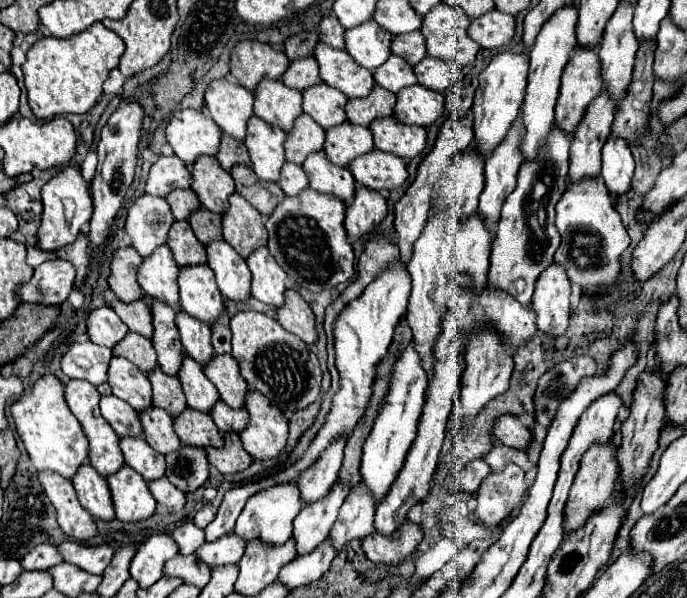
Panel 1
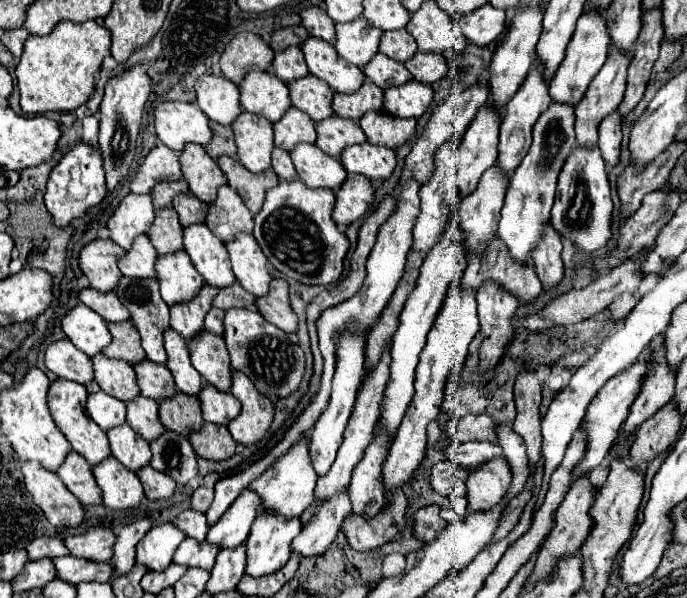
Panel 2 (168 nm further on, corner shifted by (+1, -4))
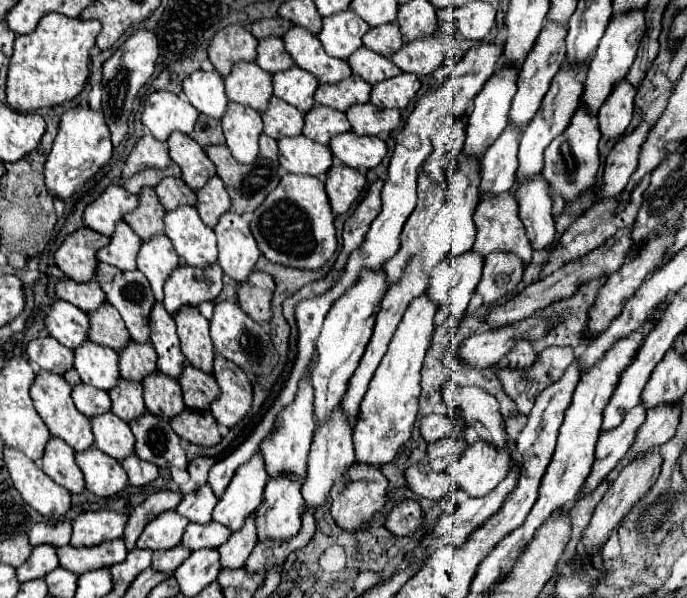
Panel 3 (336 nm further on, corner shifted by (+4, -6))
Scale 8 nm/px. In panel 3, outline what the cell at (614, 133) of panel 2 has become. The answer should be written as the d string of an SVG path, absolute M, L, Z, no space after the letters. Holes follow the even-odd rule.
M627 78L623 82L615 84L615 90L611 90L611 94L605 98L603 106L599 108L599 128L601 134L607 140L615 140L619 138L625 128L631 122L633 116L633 98L637 94L637 88L631 86L627 82Z

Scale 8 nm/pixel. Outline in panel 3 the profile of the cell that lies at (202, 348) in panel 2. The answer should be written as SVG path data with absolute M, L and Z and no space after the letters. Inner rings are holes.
M183 306L179 314L173 314L177 324L177 336L181 340L181 352L199 370L213 370L213 342L209 338L209 320L199 314L195 306Z

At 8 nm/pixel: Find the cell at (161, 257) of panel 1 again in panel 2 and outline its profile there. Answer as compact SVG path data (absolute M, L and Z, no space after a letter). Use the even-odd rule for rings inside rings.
M138 236L134 240L132 250L126 252L124 258L118 260L118 268L124 276L130 278L156 278L154 260L158 260L156 248L150 244L148 236Z

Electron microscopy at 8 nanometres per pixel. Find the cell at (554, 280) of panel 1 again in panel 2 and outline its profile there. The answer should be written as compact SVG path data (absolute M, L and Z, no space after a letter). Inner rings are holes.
M548 228L542 244L534 250L534 266L544 290L552 290L564 278L564 262L560 258L562 242L558 238L560 236Z

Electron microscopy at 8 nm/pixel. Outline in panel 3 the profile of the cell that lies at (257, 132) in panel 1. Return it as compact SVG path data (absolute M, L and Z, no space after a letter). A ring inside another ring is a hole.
M229 102L223 118L223 136L225 144L231 150L233 158L241 164L251 164L259 156L259 134L263 132L261 114L249 106Z

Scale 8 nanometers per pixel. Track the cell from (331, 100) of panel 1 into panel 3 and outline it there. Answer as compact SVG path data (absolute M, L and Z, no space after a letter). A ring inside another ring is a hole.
M291 66L285 72L273 74L273 94L301 112L309 112L315 106L313 94L319 82L311 72L301 70L299 66Z

